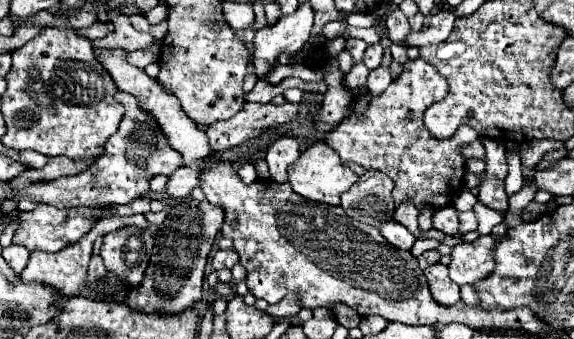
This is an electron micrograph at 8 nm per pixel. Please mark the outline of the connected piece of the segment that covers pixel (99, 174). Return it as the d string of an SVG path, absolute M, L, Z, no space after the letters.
M116 92L114 100L124 106L124 116L120 128L106 142L104 154L94 158L94 164L76 176L66 176L50 182L40 182L24 190L22 198L34 198L36 202L52 204L58 208L68 206L98 206L98 204L128 204L150 190L150 180L156 174L176 172L182 166L182 156L170 148L166 136L162 136L158 122L150 116L150 112L142 112L134 96L126 92Z

